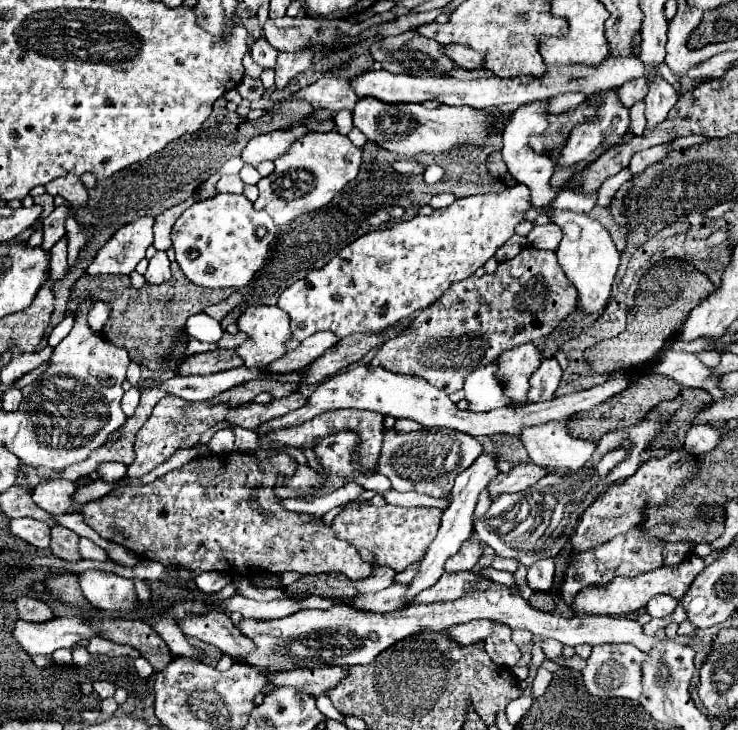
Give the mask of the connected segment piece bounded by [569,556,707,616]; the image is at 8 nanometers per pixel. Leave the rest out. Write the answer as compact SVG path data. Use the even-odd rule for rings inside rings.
M691 556L689 560L683 560L679 566L663 566L659 570L653 572L645 572L639 574L637 578L623 578L617 576L613 578L609 584L593 584L593 586L585 586L569 604L571 612L575 614L609 614L609 616L619 616L619 614L627 614L633 610L643 608L653 596L657 594L671 594L675 598L681 598L689 584L695 580L695 576L699 572L703 572L707 568L705 560L701 556Z

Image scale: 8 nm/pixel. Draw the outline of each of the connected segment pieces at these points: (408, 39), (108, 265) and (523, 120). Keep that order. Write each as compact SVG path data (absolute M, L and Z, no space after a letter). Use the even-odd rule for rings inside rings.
M415 30L405 32L401 36L375 40L371 46L371 54L391 74L409 74L409 76L419 76L419 78L449 78L449 72L457 68L457 64L443 52L441 44L429 38L423 38Z
M145 216L133 224L125 224L115 236L97 252L87 268L87 274L131 274L145 258L147 248L153 244L153 218Z
M539 100L527 106L519 106L517 108L517 120L509 120L509 124L503 130L503 160L509 166L509 174L521 182L527 184L531 188L531 204L533 208L541 208L547 206L557 194L549 188L549 176L553 174L553 162L549 160L549 156L545 154L537 154L531 146L529 140L533 134L537 132L545 132L549 126L549 100Z

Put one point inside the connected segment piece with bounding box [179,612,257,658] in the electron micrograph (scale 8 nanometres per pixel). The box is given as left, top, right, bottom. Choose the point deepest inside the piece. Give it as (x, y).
(216, 628)

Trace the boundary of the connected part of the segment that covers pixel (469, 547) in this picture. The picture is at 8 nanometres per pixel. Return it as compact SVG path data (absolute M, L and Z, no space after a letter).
M465 542L463 548L453 556L453 559L449 559L445 564L446 570L449 572L463 572L463 570L473 570L473 566L479 562L481 558L481 546L479 542Z

